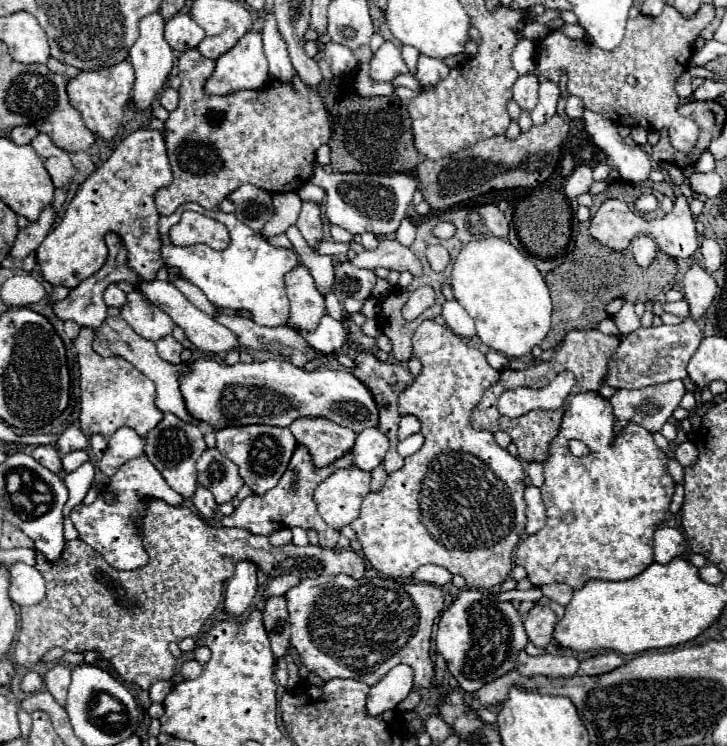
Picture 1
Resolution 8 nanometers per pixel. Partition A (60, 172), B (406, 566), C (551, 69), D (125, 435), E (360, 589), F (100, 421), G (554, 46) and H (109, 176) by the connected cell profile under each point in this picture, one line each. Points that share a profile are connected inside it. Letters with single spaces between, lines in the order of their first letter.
A
B
C G
D
E
F
H

